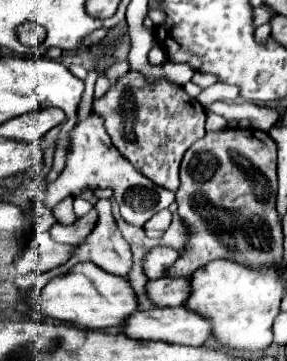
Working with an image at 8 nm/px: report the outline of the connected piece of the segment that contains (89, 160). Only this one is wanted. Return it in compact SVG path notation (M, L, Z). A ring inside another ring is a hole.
M91 114L89 118L85 118L83 122L79 122L73 128L67 166L65 166L63 174L43 190L41 202L47 208L53 208L57 202L61 202L67 196L81 196L85 190L97 190L97 188L111 188L113 198L117 200L117 204L121 208L123 220L127 220L127 224L135 224L135 226L143 226L151 216L169 208L175 202L175 194L171 190L159 188L157 184L147 180L141 172L137 172L133 168L133 164L129 160L125 160L117 152L117 148L111 144L111 138L107 136L107 132L103 128L103 120L95 114Z

